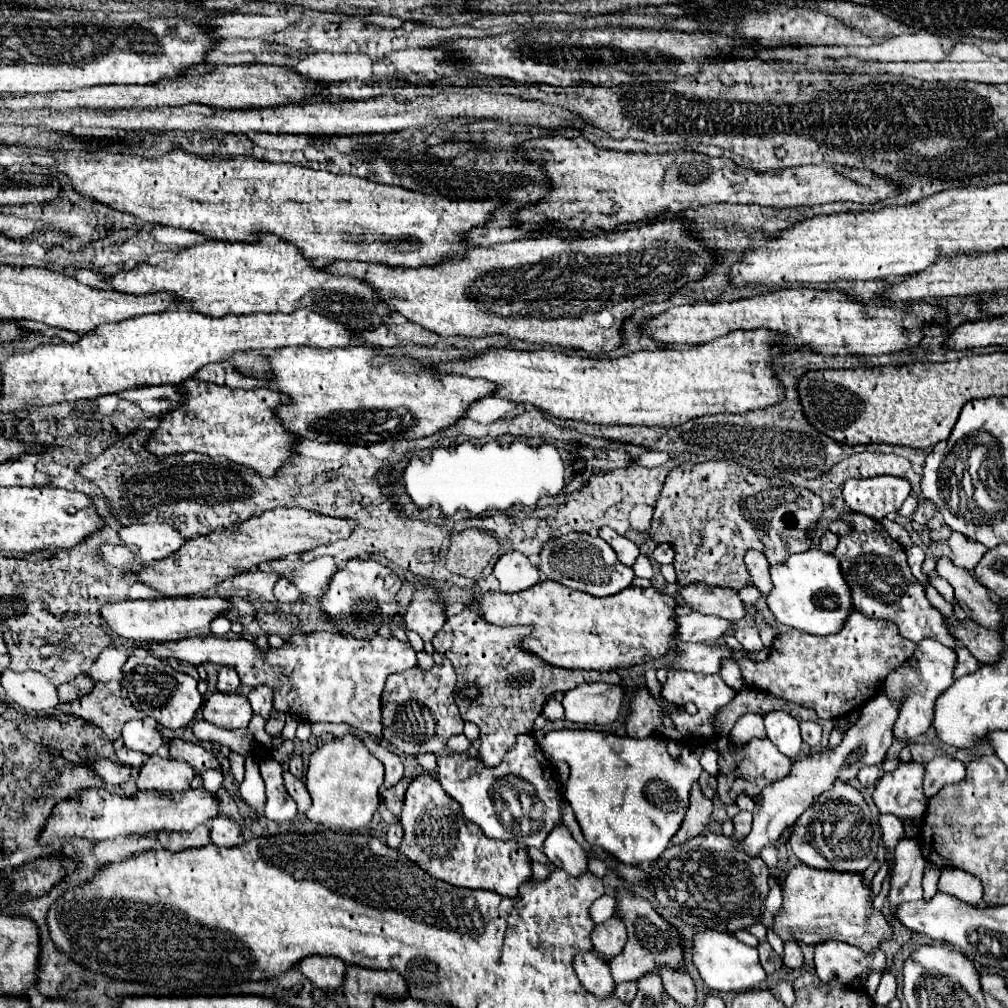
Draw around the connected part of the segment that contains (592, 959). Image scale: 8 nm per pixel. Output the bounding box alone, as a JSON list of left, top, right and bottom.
[573,952,615,998]

